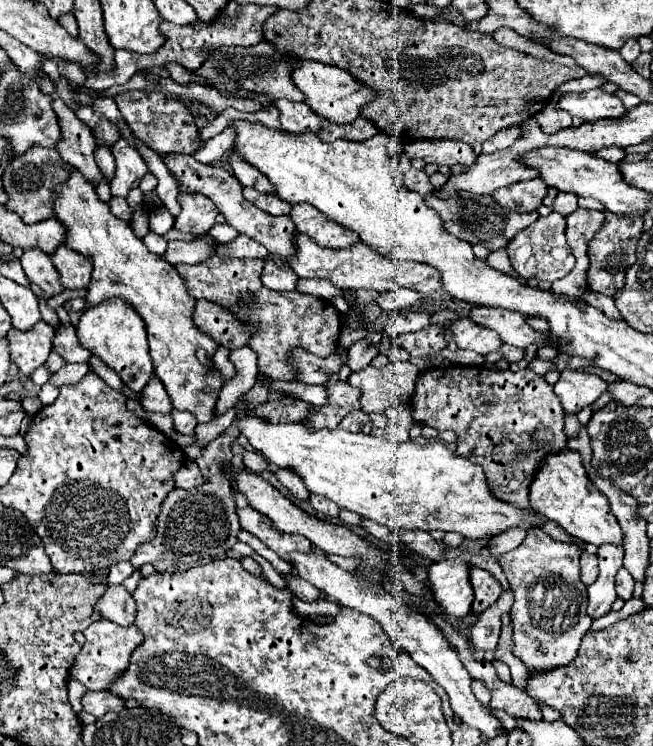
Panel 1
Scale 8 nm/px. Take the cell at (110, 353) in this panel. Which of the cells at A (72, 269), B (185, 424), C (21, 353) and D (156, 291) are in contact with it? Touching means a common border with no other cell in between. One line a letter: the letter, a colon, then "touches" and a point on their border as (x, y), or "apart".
A: apart
B: apart
C: apart
D: touches (142, 320)

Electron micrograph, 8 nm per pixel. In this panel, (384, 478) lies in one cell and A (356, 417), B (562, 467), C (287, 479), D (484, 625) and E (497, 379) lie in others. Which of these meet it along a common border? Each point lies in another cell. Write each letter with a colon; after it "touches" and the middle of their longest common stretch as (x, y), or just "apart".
A: touches (353, 432)
B: touches (538, 513)
C: touches (302, 480)
D: apart
E: touches (488, 483)

